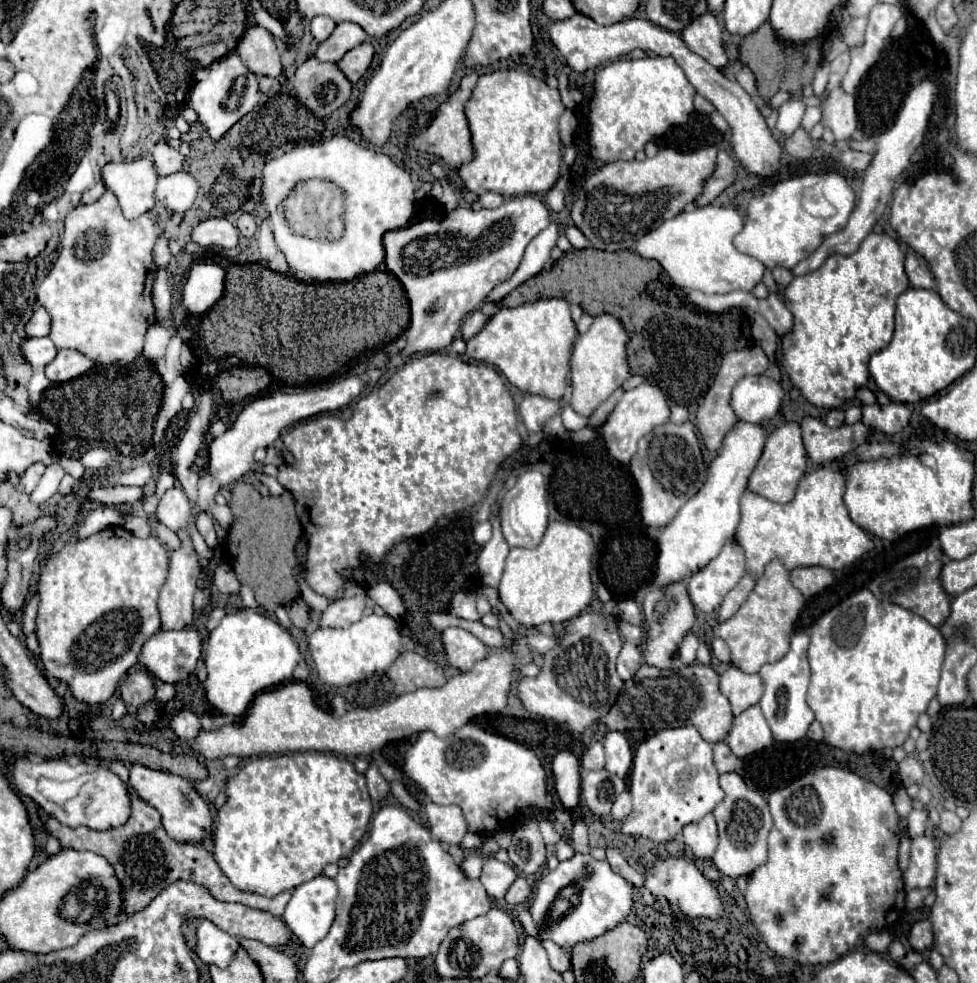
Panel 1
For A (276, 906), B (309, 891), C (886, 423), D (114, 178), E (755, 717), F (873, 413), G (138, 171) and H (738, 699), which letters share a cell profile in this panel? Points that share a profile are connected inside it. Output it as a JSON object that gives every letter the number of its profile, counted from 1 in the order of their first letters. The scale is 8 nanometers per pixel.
{"A":1,"B":2,"C":3,"D":4,"E":5,"F":3,"G":4,"H":6}

